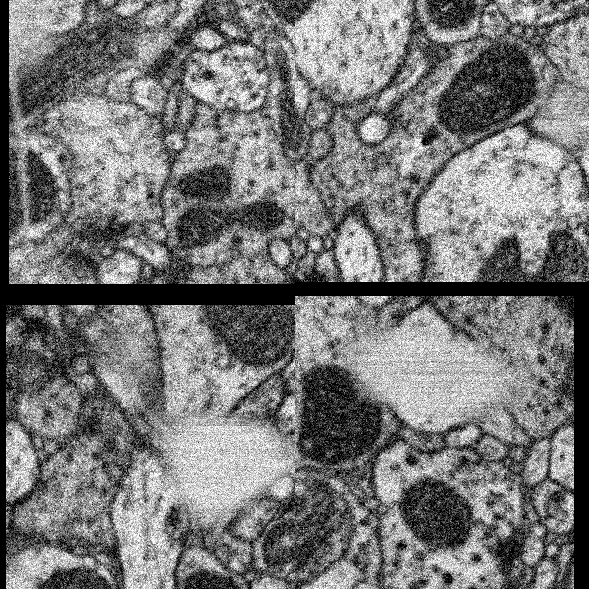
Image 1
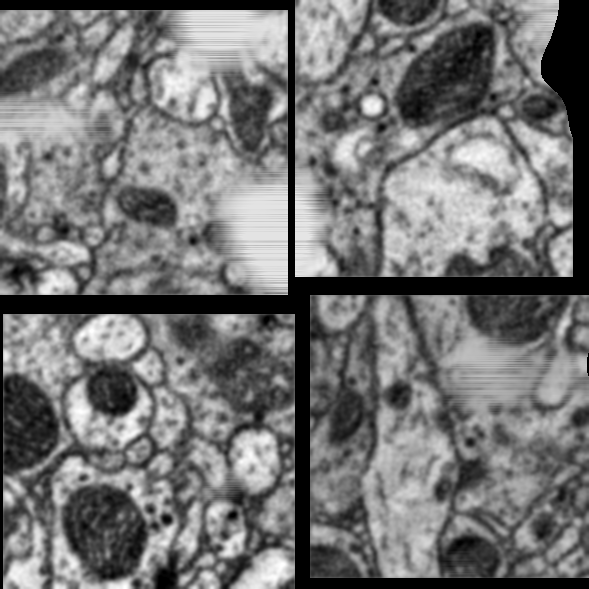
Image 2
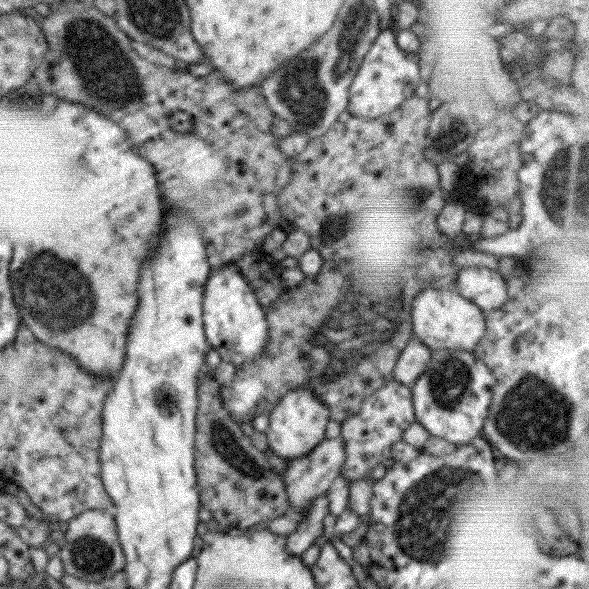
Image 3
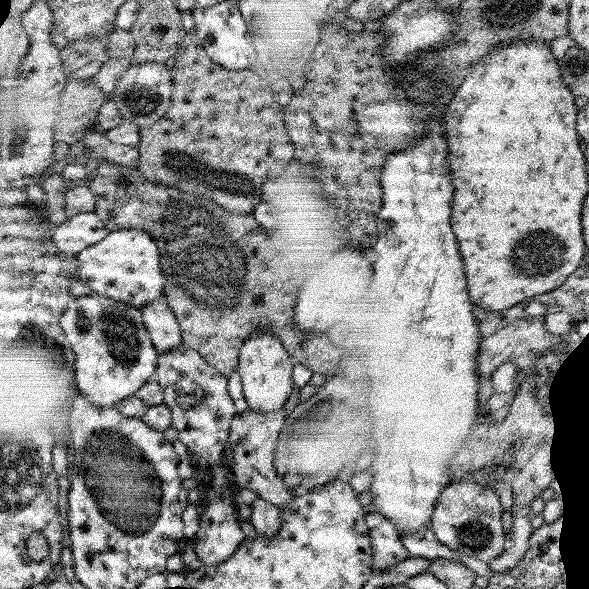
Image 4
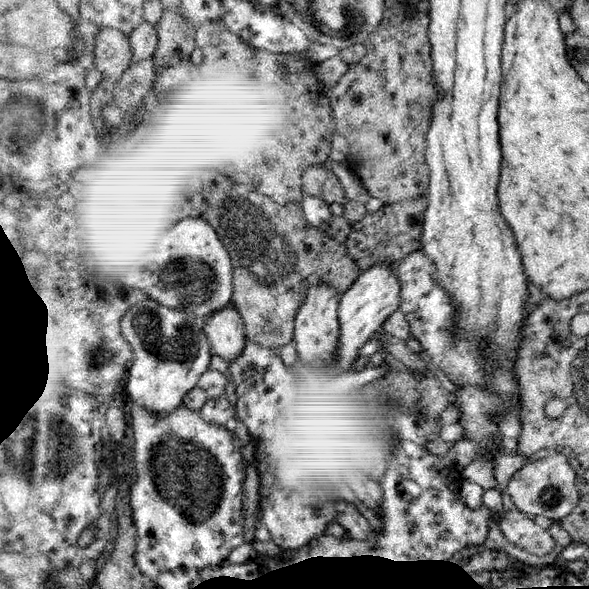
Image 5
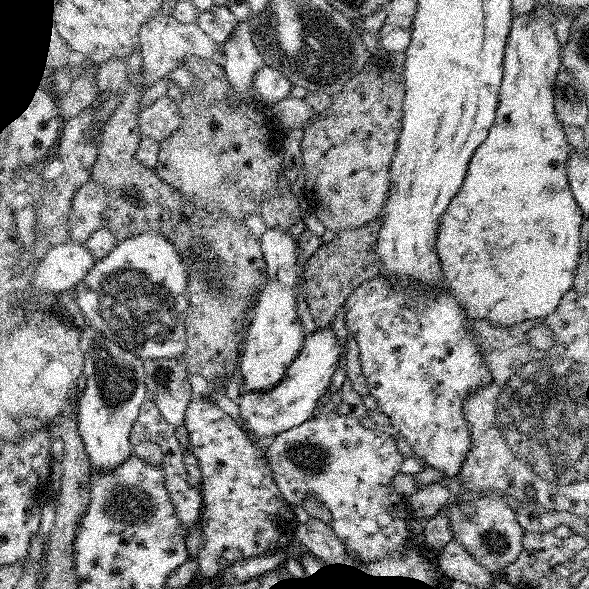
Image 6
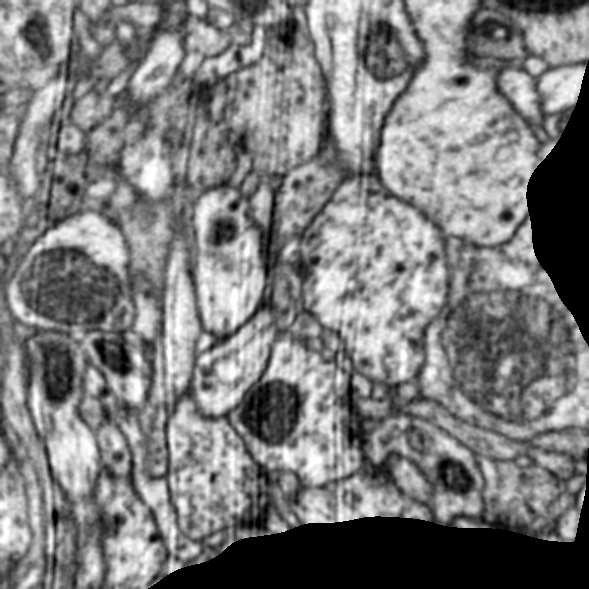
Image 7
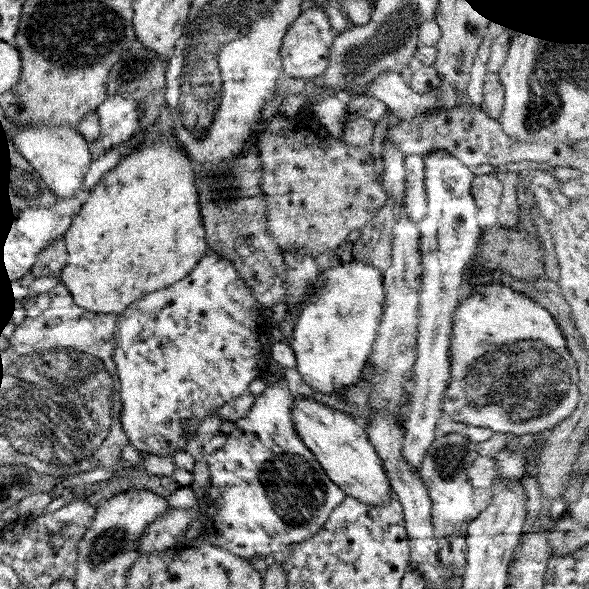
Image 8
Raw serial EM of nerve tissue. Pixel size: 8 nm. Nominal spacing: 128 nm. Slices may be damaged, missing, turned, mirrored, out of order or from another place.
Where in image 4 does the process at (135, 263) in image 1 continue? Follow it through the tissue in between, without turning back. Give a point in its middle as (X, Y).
(84, 231)

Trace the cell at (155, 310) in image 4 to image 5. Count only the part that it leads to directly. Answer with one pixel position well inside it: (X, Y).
(227, 330)

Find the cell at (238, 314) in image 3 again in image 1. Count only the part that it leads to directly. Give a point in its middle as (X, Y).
(355, 248)

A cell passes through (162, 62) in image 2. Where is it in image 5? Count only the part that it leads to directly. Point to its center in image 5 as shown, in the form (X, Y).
(264, 28)

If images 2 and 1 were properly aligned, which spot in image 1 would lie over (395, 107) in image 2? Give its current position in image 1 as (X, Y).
(436, 112)

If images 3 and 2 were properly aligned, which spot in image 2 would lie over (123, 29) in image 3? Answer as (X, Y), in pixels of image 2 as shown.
(435, 17)

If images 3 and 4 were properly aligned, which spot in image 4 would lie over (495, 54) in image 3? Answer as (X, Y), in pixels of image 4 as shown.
(110, 7)

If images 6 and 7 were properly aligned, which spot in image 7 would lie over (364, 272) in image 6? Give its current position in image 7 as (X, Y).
(312, 209)

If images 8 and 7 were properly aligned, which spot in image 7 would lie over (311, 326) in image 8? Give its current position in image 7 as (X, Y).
(248, 252)

